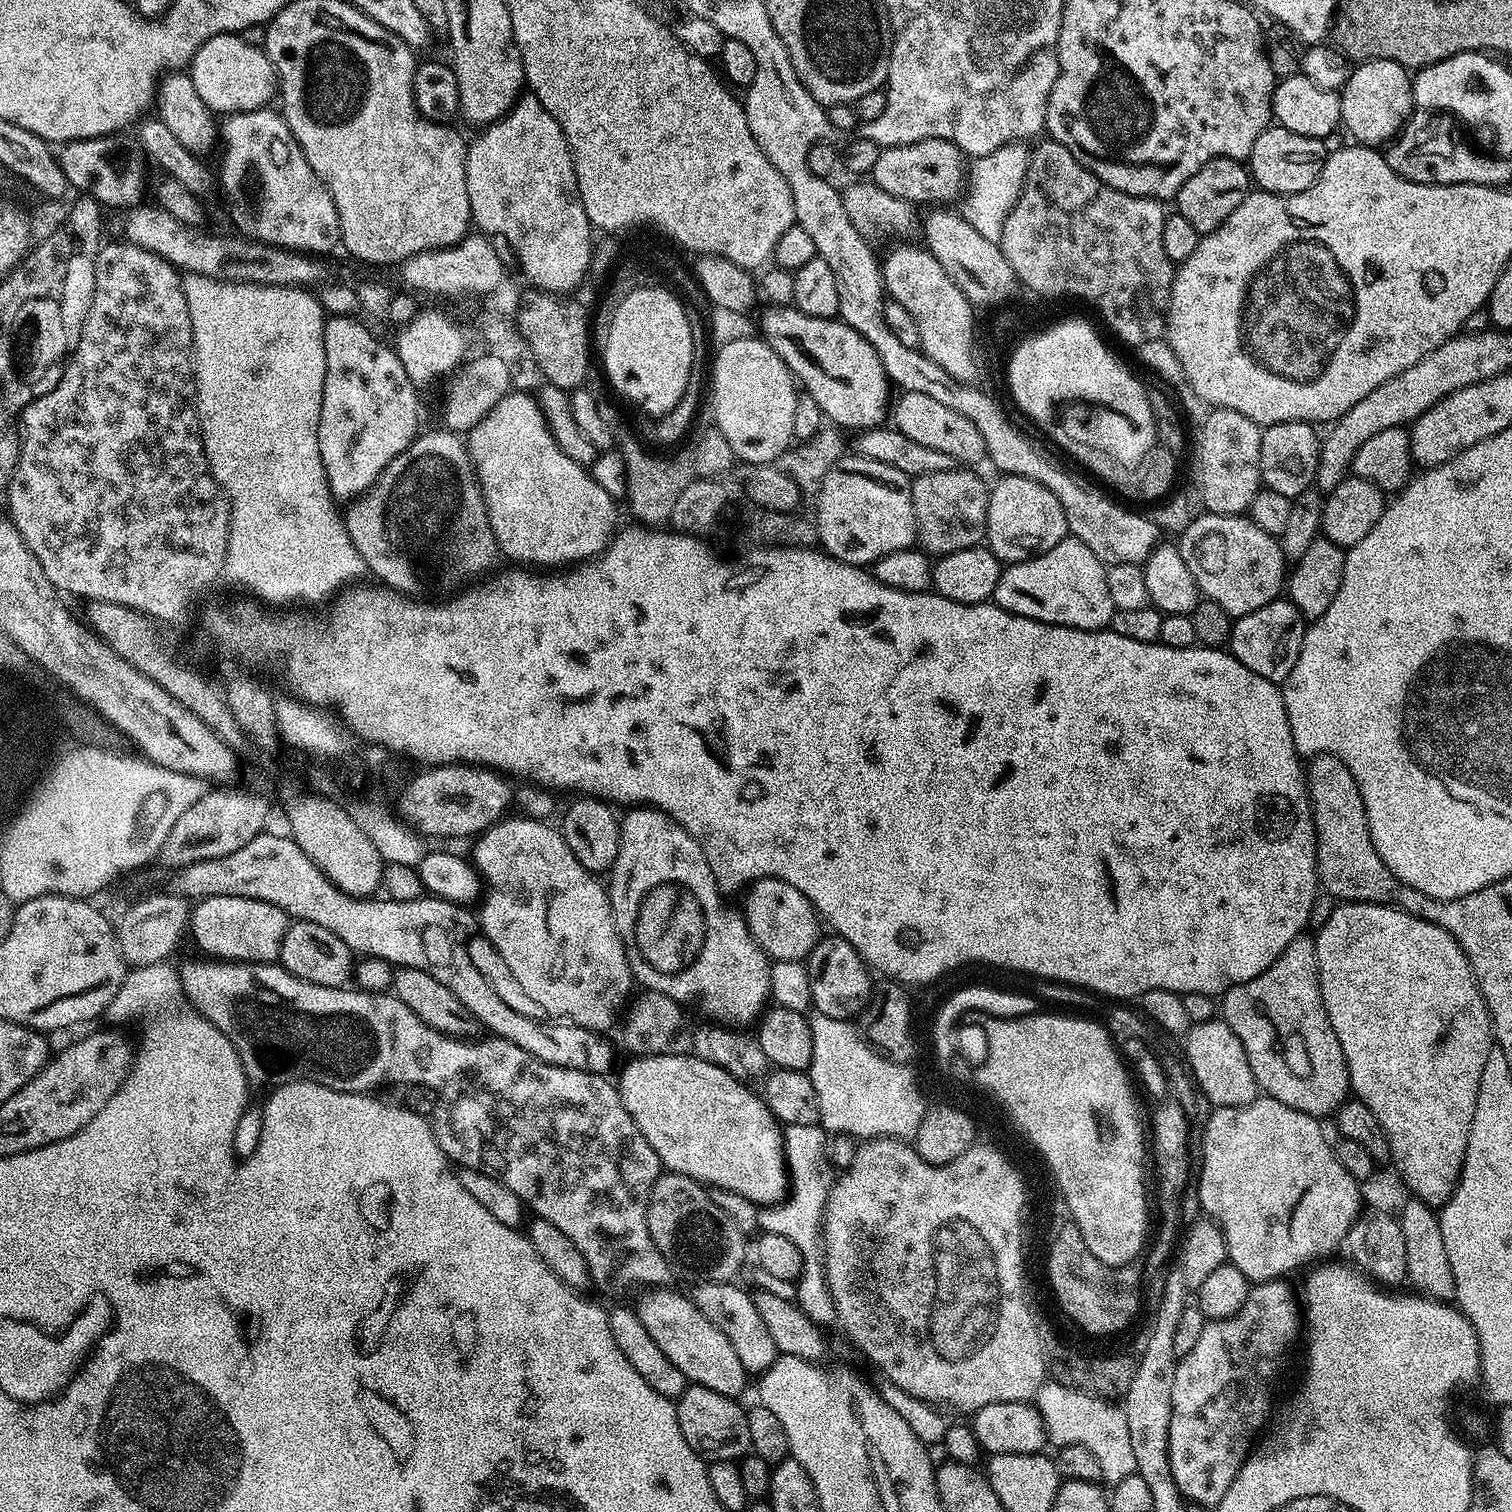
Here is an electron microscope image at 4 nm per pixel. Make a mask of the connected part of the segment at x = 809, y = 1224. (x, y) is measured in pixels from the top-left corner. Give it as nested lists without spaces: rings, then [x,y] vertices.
[[[820,1124],[810,1126],[787,1126],[783,1129],[784,1136],[784,1161],[788,1164],[788,1195],[779,1204],[764,1206],[757,1211],[756,1223],[760,1232],[773,1232],[782,1234],[782,1238],[790,1238],[794,1246],[798,1246],[802,1267],[800,1279],[795,1281],[796,1305],[819,1326],[837,1323],[836,1311],[834,1310],[834,1298],[828,1289],[824,1262],[822,1259],[822,1233],[824,1230],[824,1207],[828,1201],[828,1194],[834,1183],[834,1171],[832,1172],[832,1160],[828,1157],[829,1133]]]

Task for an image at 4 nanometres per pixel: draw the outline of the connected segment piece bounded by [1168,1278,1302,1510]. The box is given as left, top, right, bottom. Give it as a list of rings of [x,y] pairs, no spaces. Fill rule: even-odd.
[[[1287,1279],[1268,1280],[1264,1284],[1258,1284],[1249,1287],[1248,1297],[1242,1306],[1242,1310],[1238,1310],[1238,1314],[1234,1314],[1225,1320],[1209,1320],[1205,1323],[1202,1334],[1199,1335],[1198,1342],[1191,1347],[1190,1352],[1185,1356],[1179,1357],[1176,1361],[1176,1369],[1174,1370],[1174,1390],[1170,1390],[1170,1434],[1168,1435],[1168,1454],[1170,1466],[1170,1474],[1177,1492],[1185,1501],[1193,1504],[1199,1504],[1201,1509],[1215,1509],[1218,1502],[1222,1502],[1222,1498],[1226,1494],[1226,1490],[1230,1490],[1230,1482],[1234,1482],[1234,1478],[1238,1474],[1238,1470],[1242,1467],[1248,1458],[1248,1453],[1254,1447],[1254,1437],[1265,1427],[1266,1417],[1269,1415],[1268,1407],[1272,1404],[1272,1383],[1276,1380],[1276,1371],[1280,1368],[1280,1359],[1287,1354],[1292,1348],[1292,1343],[1296,1340],[1296,1335],[1302,1332],[1302,1308],[1298,1303],[1298,1296],[1292,1293],[1292,1288],[1288,1285]]]

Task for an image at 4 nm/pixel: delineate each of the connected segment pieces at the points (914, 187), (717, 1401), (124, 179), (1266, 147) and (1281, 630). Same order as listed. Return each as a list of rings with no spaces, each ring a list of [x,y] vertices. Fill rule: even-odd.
[[[926,138],[902,146],[881,148],[870,180],[875,187],[910,206],[944,206],[947,200],[954,199],[956,195],[959,197],[965,191],[966,157],[954,142],[946,142],[942,138]]]
[[[689,1384],[675,1401],[676,1413],[678,1414],[678,1426],[682,1430],[682,1438],[690,1442],[690,1446],[705,1461],[731,1460],[739,1461],[749,1455],[752,1443],[750,1442],[750,1426],[748,1425],[748,1414],[745,1405],[740,1405],[739,1399],[718,1394],[718,1390],[706,1390],[701,1384]]]
[[[115,135],[70,140],[59,145],[58,159],[69,185],[77,193],[87,194],[95,198],[105,209],[120,208],[127,210],[140,204],[144,196],[144,164],[143,152],[128,152],[124,144],[119,144]]]
[[[1270,126],[1265,132],[1258,134],[1258,142],[1254,142],[1254,150],[1250,150],[1248,155],[1246,167],[1251,183],[1261,192],[1273,192],[1279,196],[1306,190],[1316,181],[1322,170],[1326,155],[1324,146],[1324,140],[1294,134],[1294,130],[1279,126]]]
[[[1277,598],[1262,606],[1262,610],[1254,610],[1254,614],[1235,617],[1230,651],[1238,658],[1238,662],[1242,662],[1242,666],[1254,670],[1254,674],[1262,674],[1262,678],[1280,686],[1288,679],[1290,670],[1294,670],[1294,662],[1298,662],[1305,627],[1306,621],[1292,601]]]

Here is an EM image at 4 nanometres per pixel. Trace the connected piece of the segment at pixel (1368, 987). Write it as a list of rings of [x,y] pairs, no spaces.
[[[1344,902],[1336,906],[1315,933],[1316,953],[1318,954],[1318,970],[1320,971],[1320,993],[1326,1006],[1326,1014],[1330,1018],[1330,1026],[1334,1026],[1334,1034],[1338,1034],[1338,1046],[1342,1046],[1342,1054],[1348,1067],[1348,1083],[1355,1099],[1361,1100],[1378,1122],[1382,1122],[1382,1130],[1388,1139],[1388,1150],[1394,1169],[1404,1180],[1407,1191],[1415,1199],[1426,1202],[1431,1208],[1439,1209],[1452,1196],[1460,1181],[1460,1171],[1466,1158],[1466,1142],[1470,1134],[1470,1126],[1474,1122],[1474,1106],[1478,1102],[1478,1082],[1482,1082],[1482,1066],[1486,1066],[1486,1058],[1494,1047],[1492,1031],[1492,1015],[1488,1013],[1486,1002],[1482,998],[1476,979],[1472,977],[1472,967],[1462,950],[1462,946],[1446,930],[1434,926],[1417,916],[1391,904],[1357,904]]]

